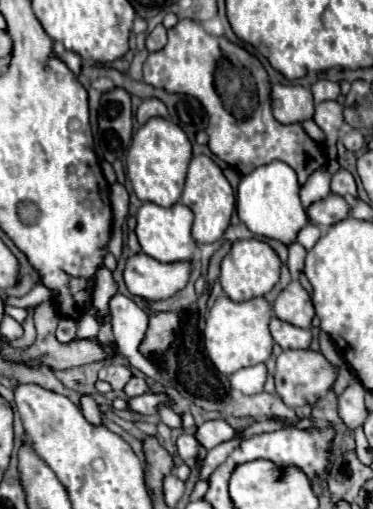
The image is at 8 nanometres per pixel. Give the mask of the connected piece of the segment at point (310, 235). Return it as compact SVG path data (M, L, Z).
M308 224L308 226L302 228L302 232L298 234L298 242L300 242L306 250L312 250L314 244L320 240L320 236L322 236L322 228Z

